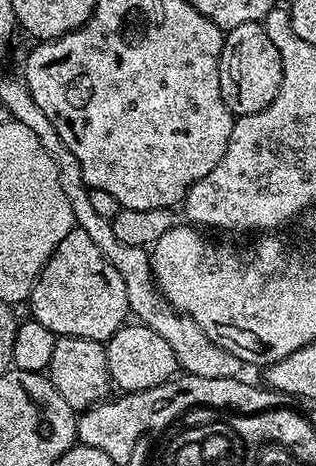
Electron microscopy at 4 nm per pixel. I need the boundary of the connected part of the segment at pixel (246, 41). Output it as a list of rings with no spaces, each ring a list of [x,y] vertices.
[[[261,22],[239,24],[227,31],[224,40],[219,64],[219,88],[227,108],[234,116],[266,110],[275,100],[281,83],[279,48],[271,44]]]

